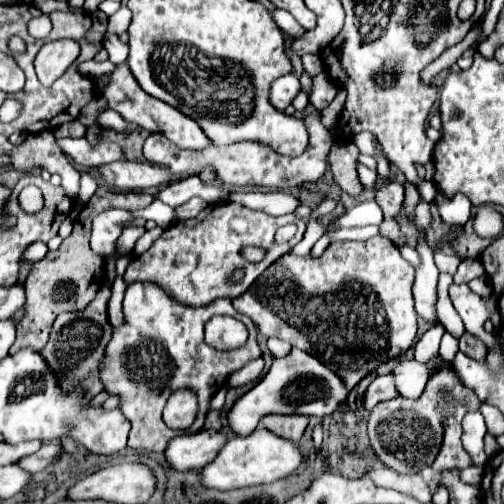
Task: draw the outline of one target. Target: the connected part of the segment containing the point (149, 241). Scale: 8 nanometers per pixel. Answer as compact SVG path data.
M154 228L154 230L146 230L144 232L144 236L136 242L136 248L134 248L134 254L142 254L142 252L146 252L160 236L162 236L162 228Z

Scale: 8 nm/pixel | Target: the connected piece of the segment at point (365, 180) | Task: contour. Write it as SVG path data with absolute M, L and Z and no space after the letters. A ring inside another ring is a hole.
M358 164L358 176L360 176L360 182L366 190L376 190L376 172L366 168L364 164Z

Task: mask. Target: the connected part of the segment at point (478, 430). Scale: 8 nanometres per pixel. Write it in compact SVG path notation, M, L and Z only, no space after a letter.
M468 412L462 420L462 444L466 454L472 458L472 466L484 466L488 462L484 454L484 436L486 424L480 412Z

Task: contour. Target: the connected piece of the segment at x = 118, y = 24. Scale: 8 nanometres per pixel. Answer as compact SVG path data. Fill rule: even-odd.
M122 6L116 13L108 17L107 31L116 35L126 32L131 18L131 11L126 6Z

